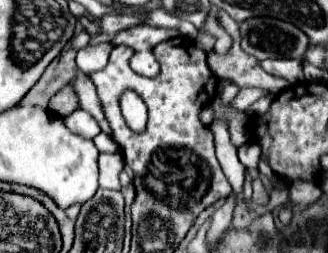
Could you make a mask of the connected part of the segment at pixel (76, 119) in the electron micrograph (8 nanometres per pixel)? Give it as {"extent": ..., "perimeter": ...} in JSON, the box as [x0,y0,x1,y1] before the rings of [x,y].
{"extent":[64,109,101,139],"perimeter":[[[76,109],[70,115],[66,115],[64,123],[72,133],[78,133],[88,139],[93,139],[101,132],[96,120],[82,109]]]}

